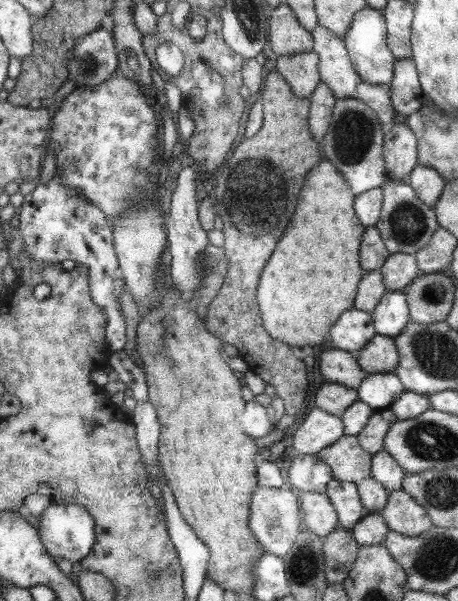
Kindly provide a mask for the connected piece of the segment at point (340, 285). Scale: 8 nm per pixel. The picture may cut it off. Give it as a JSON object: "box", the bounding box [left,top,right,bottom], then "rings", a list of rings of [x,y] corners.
{"box":[260,159,366,348],"rings":[[[323,159],[319,163],[320,167],[316,166],[312,169],[312,175],[308,175],[308,183],[304,185],[304,195],[300,195],[300,207],[296,207],[296,219],[292,219],[292,227],[288,227],[288,235],[284,235],[284,239],[280,241],[280,247],[276,247],[276,255],[272,255],[272,263],[268,263],[268,271],[264,271],[264,279],[260,279],[260,311],[264,311],[263,323],[268,323],[268,333],[272,339],[292,347],[304,348],[310,346],[313,348],[326,341],[328,334],[331,334],[332,326],[338,321],[338,317],[354,307],[354,299],[358,295],[358,283],[362,279],[362,275],[366,271],[362,271],[360,267],[360,243],[362,243],[362,235],[364,235],[366,226],[356,217],[354,213],[355,207],[355,192],[352,191],[351,184],[347,178],[339,171],[335,164]]]}

